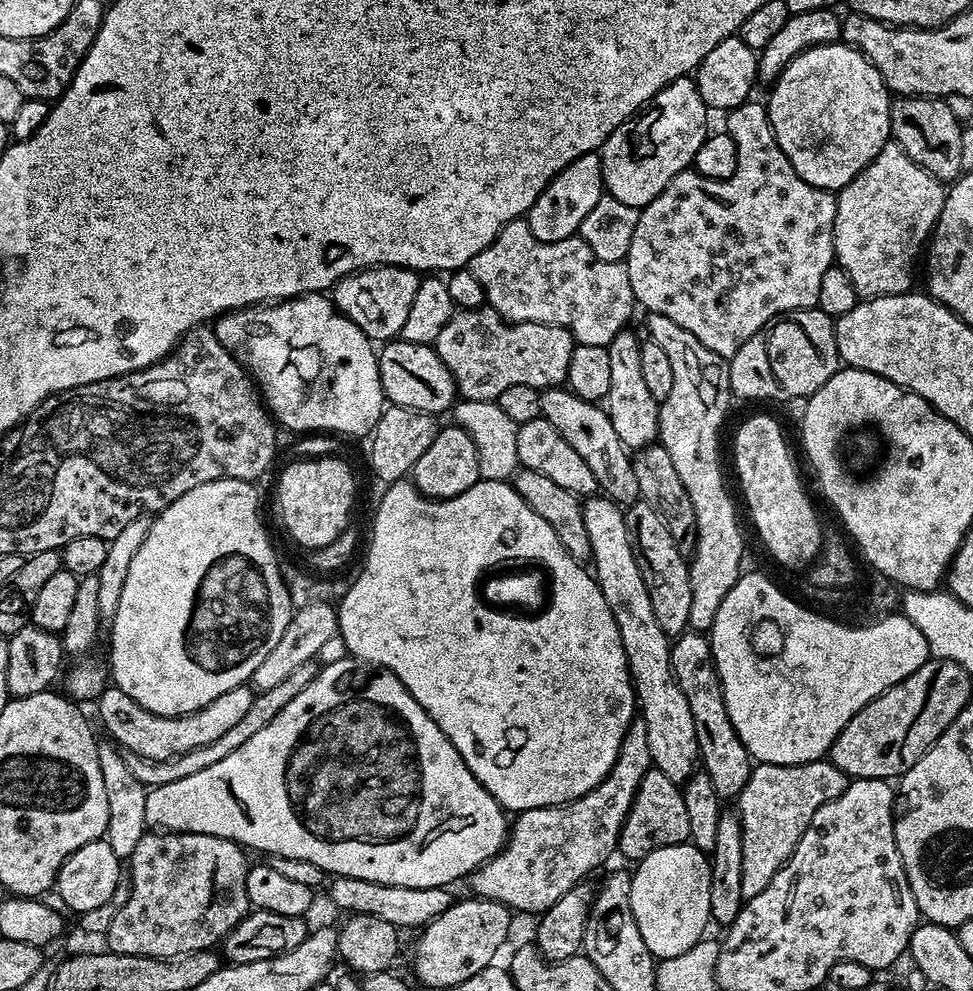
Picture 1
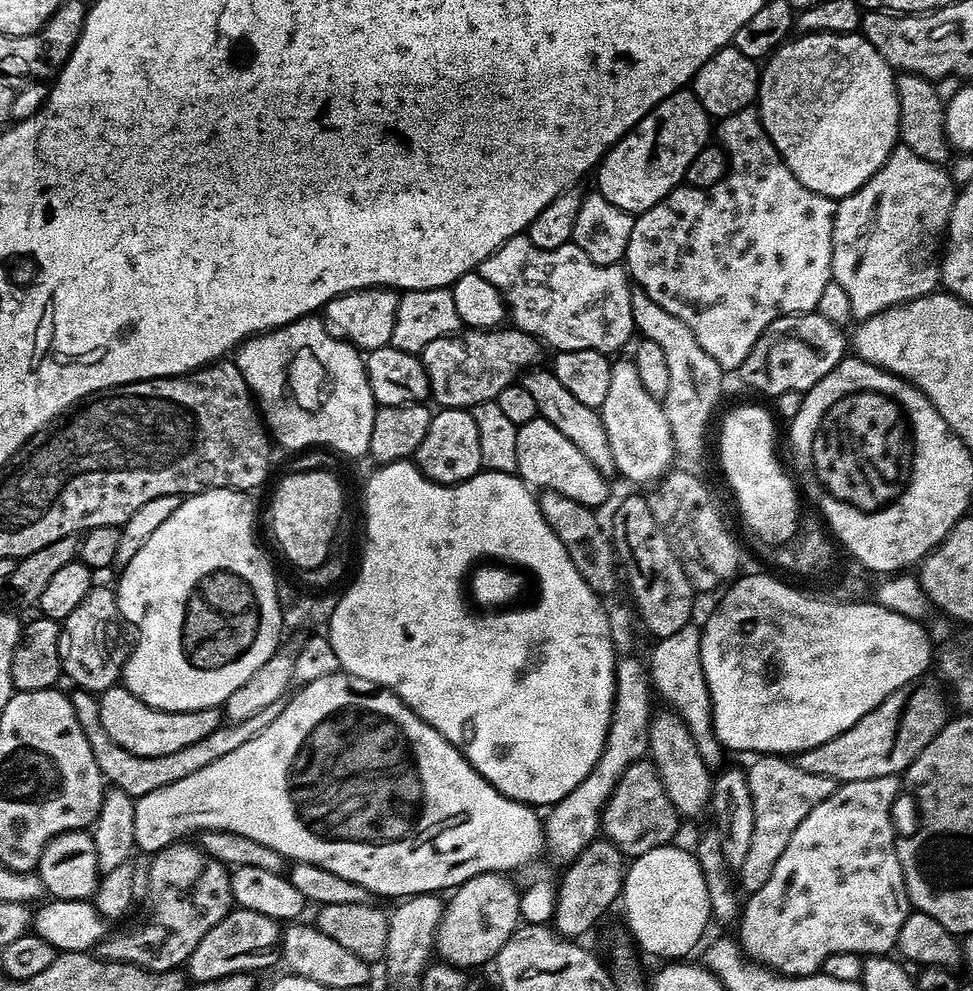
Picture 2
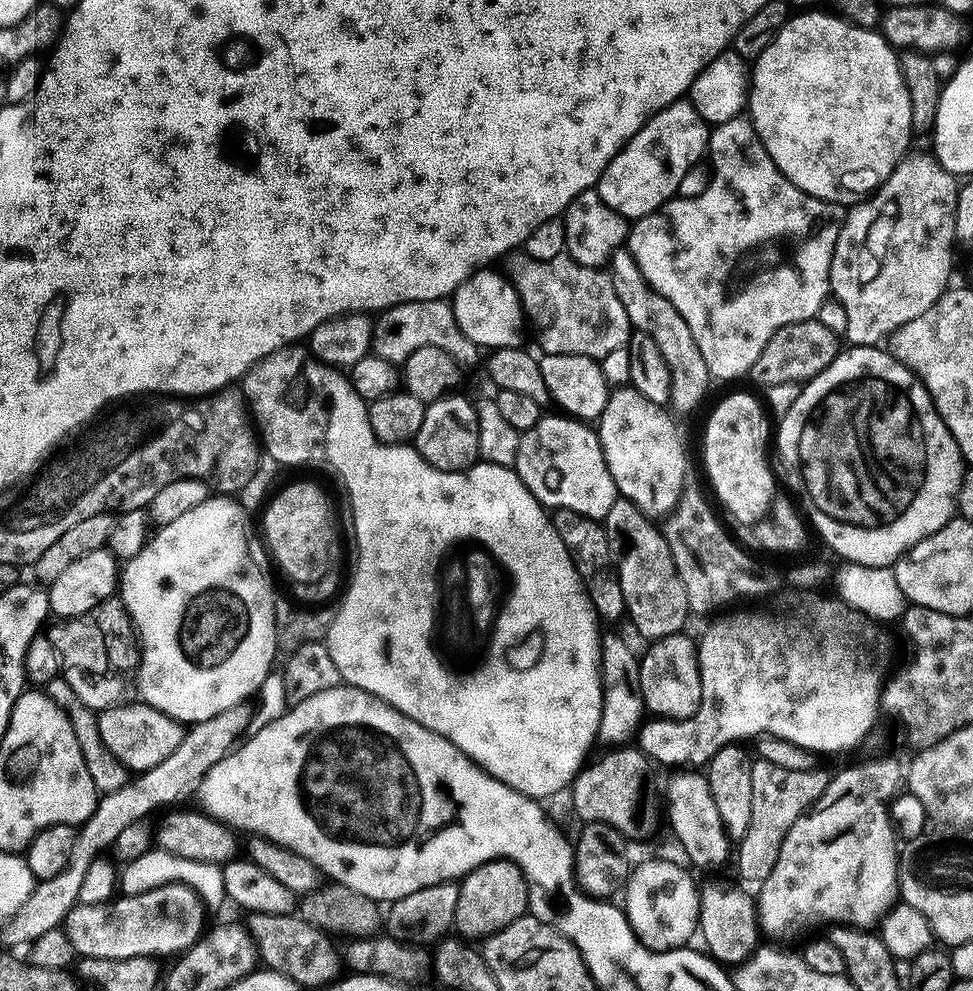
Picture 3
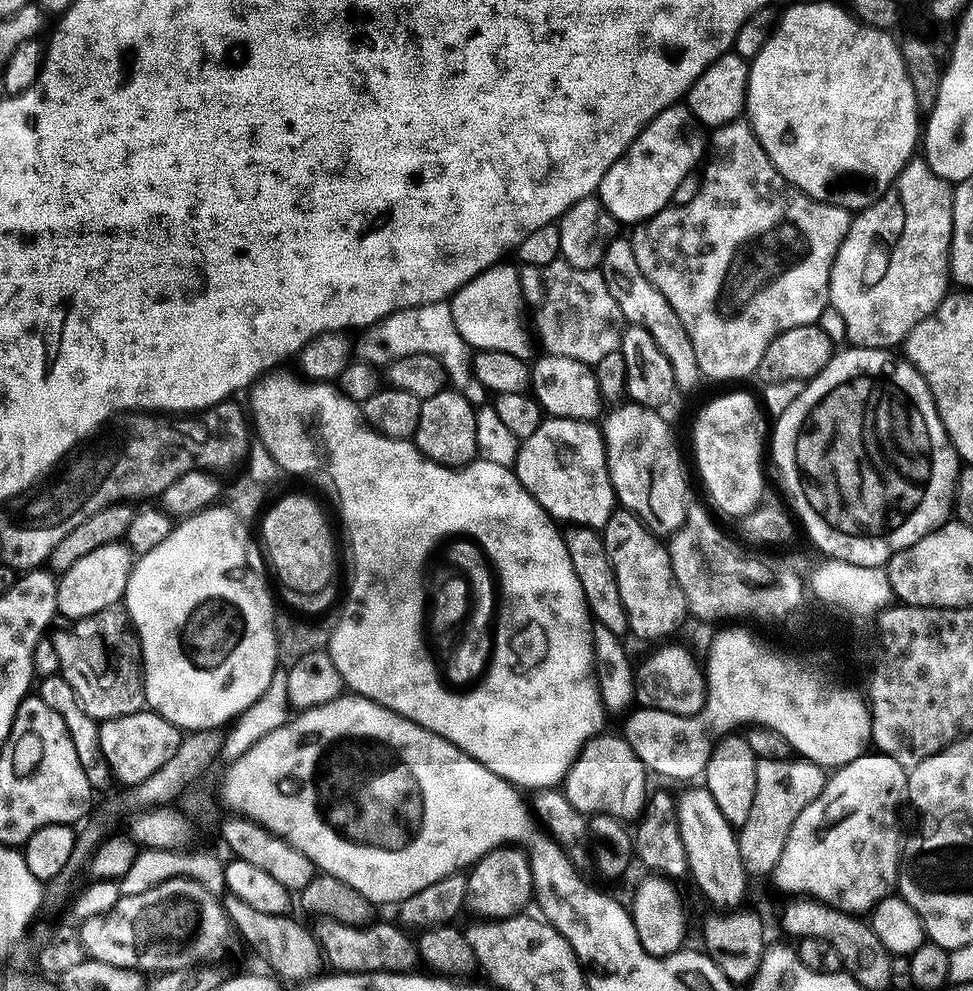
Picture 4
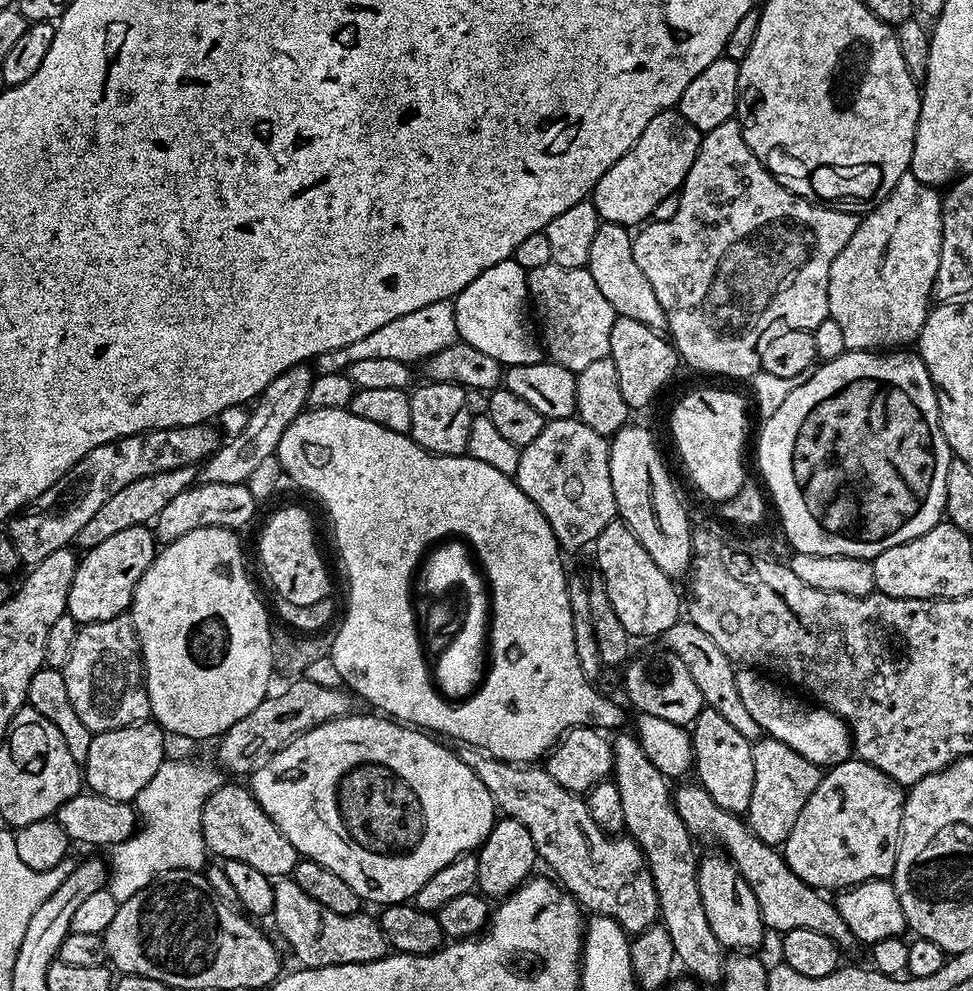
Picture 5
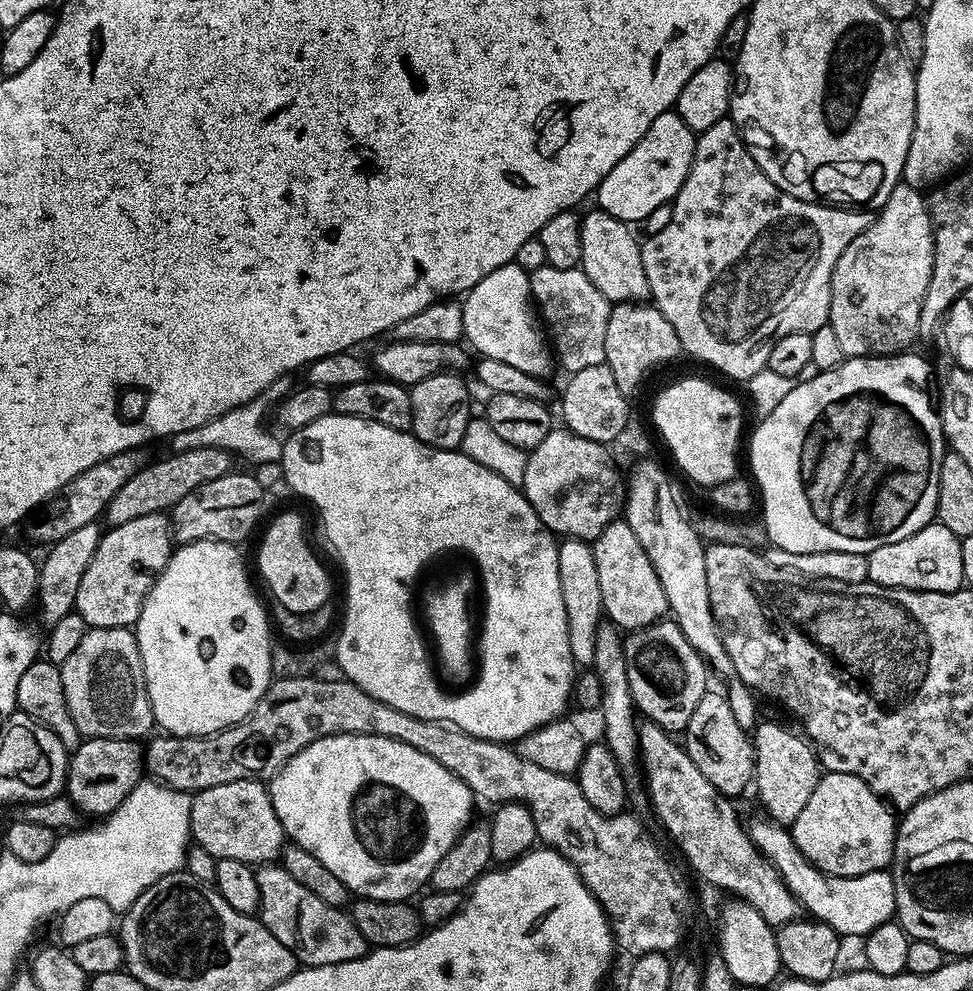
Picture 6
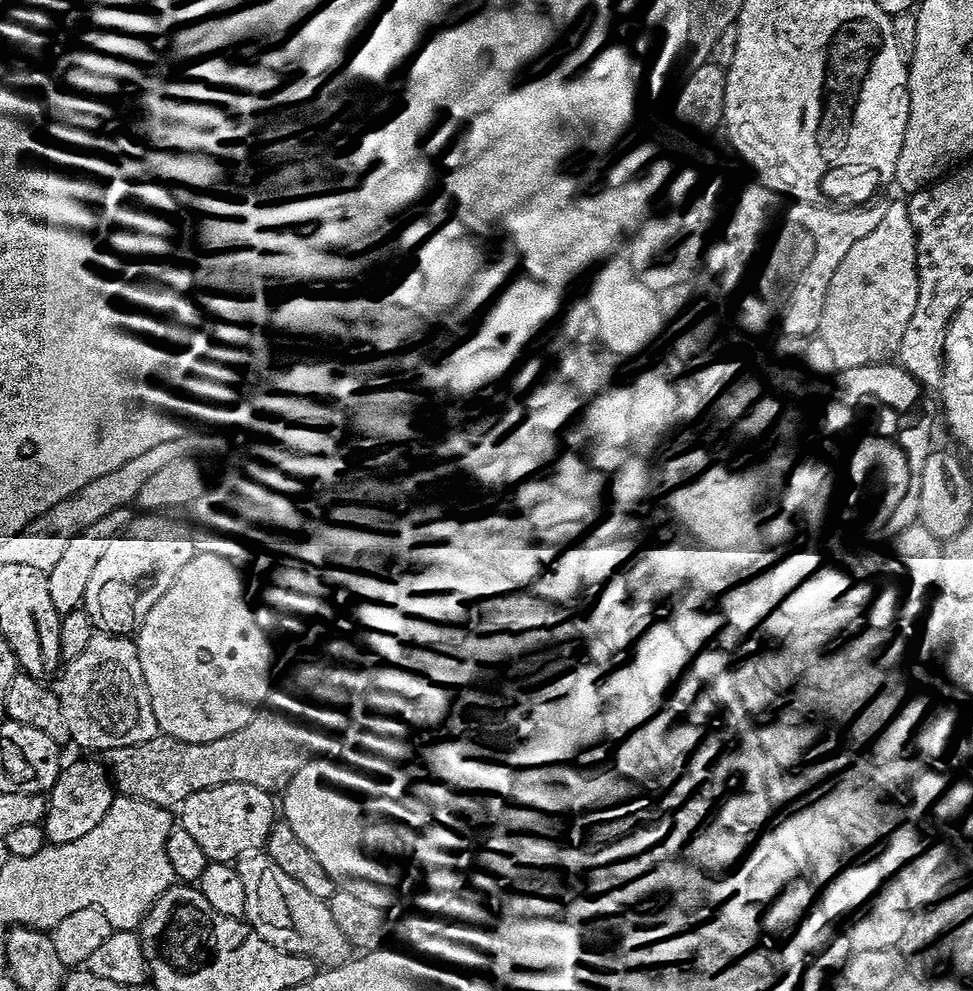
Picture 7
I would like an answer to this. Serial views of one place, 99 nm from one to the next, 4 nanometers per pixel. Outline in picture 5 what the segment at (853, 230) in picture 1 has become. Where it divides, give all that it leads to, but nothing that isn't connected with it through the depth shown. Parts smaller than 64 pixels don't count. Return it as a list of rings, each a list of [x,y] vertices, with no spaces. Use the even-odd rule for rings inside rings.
[[[911,174],[898,178],[894,190],[890,190],[888,197],[875,205],[872,211],[857,223],[850,242],[846,242],[846,246],[842,246],[838,258],[834,258],[834,262],[830,266],[830,278],[828,279],[828,314],[831,320],[838,322],[838,327],[842,329],[842,338],[846,338],[846,346],[849,350],[896,350],[901,346],[908,346],[911,340],[913,343],[919,337],[930,311],[928,300],[933,299],[932,287],[938,274],[938,258],[942,250],[941,203],[941,193],[933,185],[918,182],[918,178],[914,178]]]

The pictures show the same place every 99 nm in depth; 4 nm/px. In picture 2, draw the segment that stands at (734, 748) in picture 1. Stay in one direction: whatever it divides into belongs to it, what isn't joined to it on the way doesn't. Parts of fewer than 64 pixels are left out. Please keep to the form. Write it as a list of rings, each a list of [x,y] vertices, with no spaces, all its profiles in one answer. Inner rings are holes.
[[[691,623],[682,626],[682,630],[677,630],[675,634],[659,637],[652,648],[652,657],[647,657],[646,663],[655,695],[659,699],[661,696],[668,703],[665,705],[684,721],[698,746],[698,754],[702,754],[709,769],[716,770],[725,763],[726,752],[720,747],[716,731],[712,729],[712,696],[708,693],[706,657],[702,651],[700,633],[701,629]]]

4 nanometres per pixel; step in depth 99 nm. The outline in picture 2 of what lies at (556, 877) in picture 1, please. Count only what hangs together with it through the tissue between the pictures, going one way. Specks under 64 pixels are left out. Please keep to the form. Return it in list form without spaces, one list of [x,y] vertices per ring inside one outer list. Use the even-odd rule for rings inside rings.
[[[621,655],[616,662],[614,670],[614,702],[612,703],[612,717],[606,734],[606,742],[594,770],[586,774],[586,778],[566,798],[559,800],[557,804],[547,809],[548,817],[543,817],[544,839],[546,852],[550,857],[567,866],[590,846],[592,840],[601,835],[600,816],[604,812],[606,802],[614,790],[614,786],[622,778],[622,774],[634,762],[645,759],[649,755],[648,735],[654,715],[652,700],[654,701],[654,689],[648,675],[648,666],[643,659],[636,656]]]

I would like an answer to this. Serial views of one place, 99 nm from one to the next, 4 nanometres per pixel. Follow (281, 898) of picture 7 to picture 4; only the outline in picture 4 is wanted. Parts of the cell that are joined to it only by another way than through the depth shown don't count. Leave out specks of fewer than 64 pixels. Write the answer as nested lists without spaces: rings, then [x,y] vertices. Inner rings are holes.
[[[323,918],[315,921],[314,935],[319,948],[321,950],[323,959],[326,964],[335,970],[337,973],[343,974],[345,972],[403,972],[413,967],[412,959],[417,959],[418,953],[414,947],[413,939],[403,927],[392,924],[379,924],[373,922],[364,924],[361,928],[358,926],[346,926],[342,922],[334,922],[333,920],[326,920]]]

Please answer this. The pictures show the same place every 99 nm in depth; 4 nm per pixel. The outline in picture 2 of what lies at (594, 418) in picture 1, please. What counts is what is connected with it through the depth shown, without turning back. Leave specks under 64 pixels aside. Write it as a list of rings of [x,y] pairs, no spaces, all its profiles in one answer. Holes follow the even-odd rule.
[[[537,366],[527,369],[523,373],[522,383],[534,397],[537,413],[552,423],[555,428],[562,430],[562,434],[566,434],[566,438],[570,438],[570,442],[574,442],[574,446],[578,446],[578,450],[586,454],[586,458],[598,470],[598,474],[602,474],[605,478],[617,475],[614,452],[610,450],[610,438],[606,438],[606,426],[597,409],[578,402],[570,394],[570,390],[566,390],[566,386],[562,386],[562,382],[558,382],[558,378],[547,367]]]

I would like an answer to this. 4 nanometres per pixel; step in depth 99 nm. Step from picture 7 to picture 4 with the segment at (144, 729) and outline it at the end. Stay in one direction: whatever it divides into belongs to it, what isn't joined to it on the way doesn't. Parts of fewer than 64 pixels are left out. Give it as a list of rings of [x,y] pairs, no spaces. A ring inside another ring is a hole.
[[[117,606],[98,610],[98,614],[90,614],[86,618],[75,621],[65,632],[55,633],[51,639],[55,649],[58,650],[59,675],[64,676],[66,682],[70,682],[70,686],[74,686],[74,694],[78,694],[78,702],[82,702],[82,710],[86,710],[90,718],[103,722],[145,711],[144,669],[140,654],[140,638],[132,626],[127,608]]]

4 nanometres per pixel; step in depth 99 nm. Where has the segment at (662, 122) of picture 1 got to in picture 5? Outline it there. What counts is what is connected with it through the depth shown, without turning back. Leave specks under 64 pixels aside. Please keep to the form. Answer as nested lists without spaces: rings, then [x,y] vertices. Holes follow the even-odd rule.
[[[679,110],[654,114],[654,118],[650,118],[650,122],[646,122],[646,130],[642,130],[638,142],[634,142],[634,146],[630,150],[626,150],[626,154],[622,154],[622,158],[618,158],[618,162],[614,162],[614,166],[610,166],[610,170],[606,170],[606,174],[602,174],[602,178],[592,189],[590,199],[598,210],[601,221],[625,226],[643,225],[651,217],[658,202],[662,202],[667,195],[679,193],[683,188],[686,174],[700,149],[701,135],[702,133],[693,124],[686,122],[686,118]]]

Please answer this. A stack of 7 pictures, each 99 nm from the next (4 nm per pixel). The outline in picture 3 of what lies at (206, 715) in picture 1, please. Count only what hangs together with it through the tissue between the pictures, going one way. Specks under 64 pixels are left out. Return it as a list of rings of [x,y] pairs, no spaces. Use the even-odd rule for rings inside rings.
[[[121,702],[103,709],[97,715],[96,721],[102,742],[110,750],[110,754],[114,754],[128,769],[141,774],[147,768],[158,766],[158,762],[170,758],[170,754],[178,750],[178,746],[184,740],[186,728],[181,721],[151,708],[149,704],[128,703]]]

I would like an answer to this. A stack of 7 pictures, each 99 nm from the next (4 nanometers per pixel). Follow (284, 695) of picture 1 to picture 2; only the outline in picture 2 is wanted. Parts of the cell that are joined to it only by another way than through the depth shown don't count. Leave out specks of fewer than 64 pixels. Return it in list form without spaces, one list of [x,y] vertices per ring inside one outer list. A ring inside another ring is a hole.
[[[83,690],[73,693],[70,699],[74,706],[74,714],[78,718],[78,726],[82,726],[82,734],[86,734],[86,742],[90,742],[90,750],[94,750],[94,762],[98,762],[98,770],[111,787],[122,790],[134,798],[150,794],[150,790],[162,790],[162,786],[170,786],[170,782],[179,782],[181,778],[202,770],[202,766],[210,766],[210,762],[226,758],[226,754],[231,754],[233,750],[238,750],[238,746],[250,742],[250,738],[262,734],[262,730],[266,730],[266,726],[270,726],[270,722],[274,722],[274,718],[282,714],[285,706],[284,700],[270,702],[270,706],[258,710],[254,718],[237,720],[227,723],[225,727],[218,727],[206,738],[192,743],[191,746],[182,746],[182,750],[174,750],[174,754],[135,756],[130,754],[130,750],[122,750],[122,746],[118,746],[118,742],[114,742],[114,738],[110,738],[110,734],[106,734],[106,730],[100,725],[99,699],[93,693]]]

